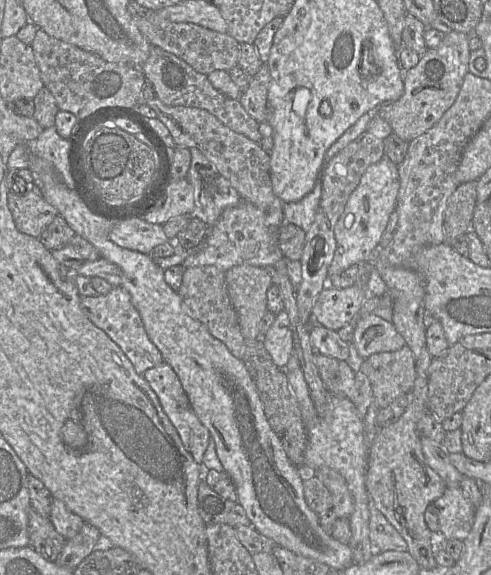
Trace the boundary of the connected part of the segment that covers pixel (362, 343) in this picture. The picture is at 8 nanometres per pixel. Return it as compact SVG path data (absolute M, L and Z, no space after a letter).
M369 314L357 321L354 344L358 354L366 359L374 353L399 350L406 342L392 322Z

